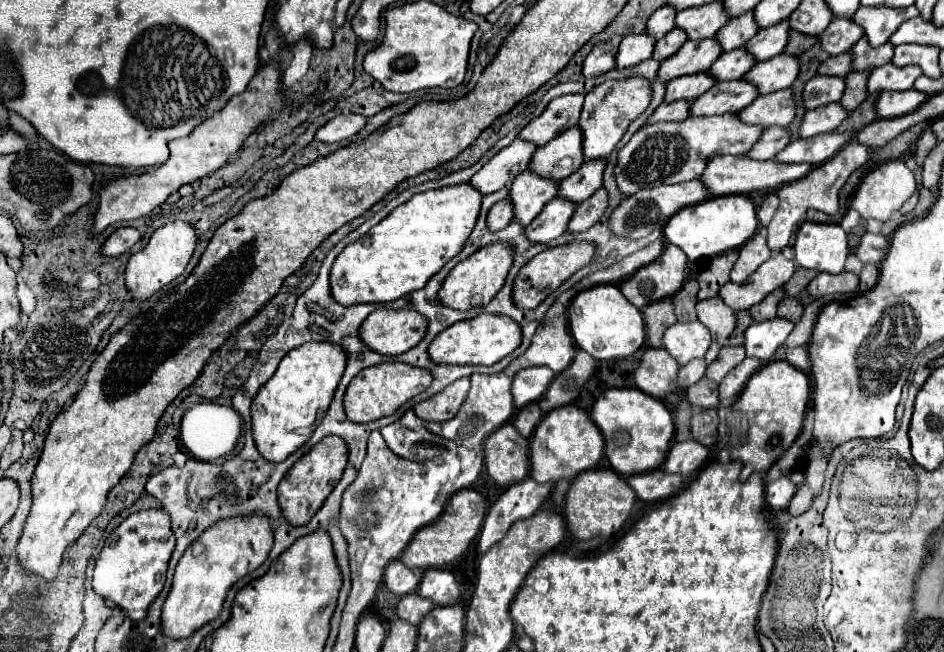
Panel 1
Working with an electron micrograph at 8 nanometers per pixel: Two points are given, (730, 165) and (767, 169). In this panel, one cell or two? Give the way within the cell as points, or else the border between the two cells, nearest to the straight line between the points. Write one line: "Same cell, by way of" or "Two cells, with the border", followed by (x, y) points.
Same cell, by way of (748, 173)

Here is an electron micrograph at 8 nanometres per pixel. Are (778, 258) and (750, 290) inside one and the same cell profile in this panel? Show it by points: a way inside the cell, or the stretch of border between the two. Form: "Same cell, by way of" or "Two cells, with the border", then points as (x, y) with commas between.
Same cell, by way of (763, 274)

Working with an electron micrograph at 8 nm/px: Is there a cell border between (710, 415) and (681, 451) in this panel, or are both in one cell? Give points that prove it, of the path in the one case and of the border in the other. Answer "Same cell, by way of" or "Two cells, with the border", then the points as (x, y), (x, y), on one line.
Two cells, with the border (692, 437), (694, 440), (700, 442), (700, 444), (707, 446), (709, 449), (712, 449)

